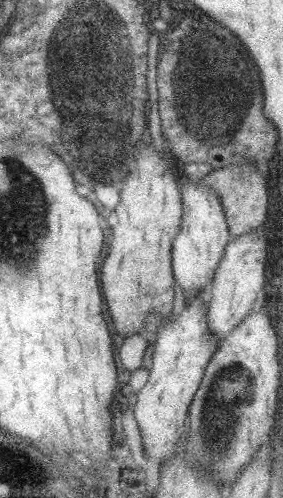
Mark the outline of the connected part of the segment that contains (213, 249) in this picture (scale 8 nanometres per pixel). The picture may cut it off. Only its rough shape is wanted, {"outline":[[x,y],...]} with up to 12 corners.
{"outline":[[182,178],[170,268],[185,301],[211,282],[230,236],[209,188]]}

